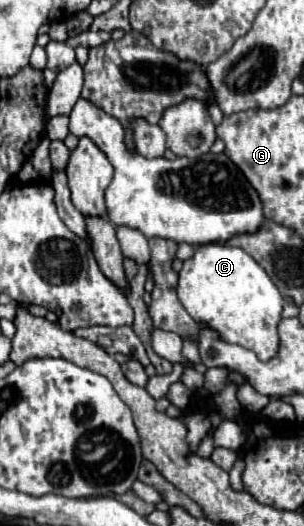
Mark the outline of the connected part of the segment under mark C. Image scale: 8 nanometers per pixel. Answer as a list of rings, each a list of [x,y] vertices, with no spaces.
[[[200,244],[192,258],[184,260],[178,280],[178,298],[196,322],[206,322],[220,332],[228,344],[252,350],[260,360],[270,360],[278,350],[276,324],[280,322],[284,298],[266,274],[242,248]]]

